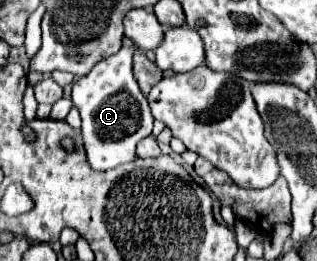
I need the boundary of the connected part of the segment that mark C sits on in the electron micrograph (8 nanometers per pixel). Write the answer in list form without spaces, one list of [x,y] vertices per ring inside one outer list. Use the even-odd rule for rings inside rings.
[[[123,46],[117,54],[99,62],[95,70],[73,84],[73,104],[79,108],[81,114],[85,152],[93,170],[111,170],[119,164],[133,162],[137,158],[137,142],[149,136],[153,130],[149,102],[141,94],[131,72],[133,52],[135,46]]]

